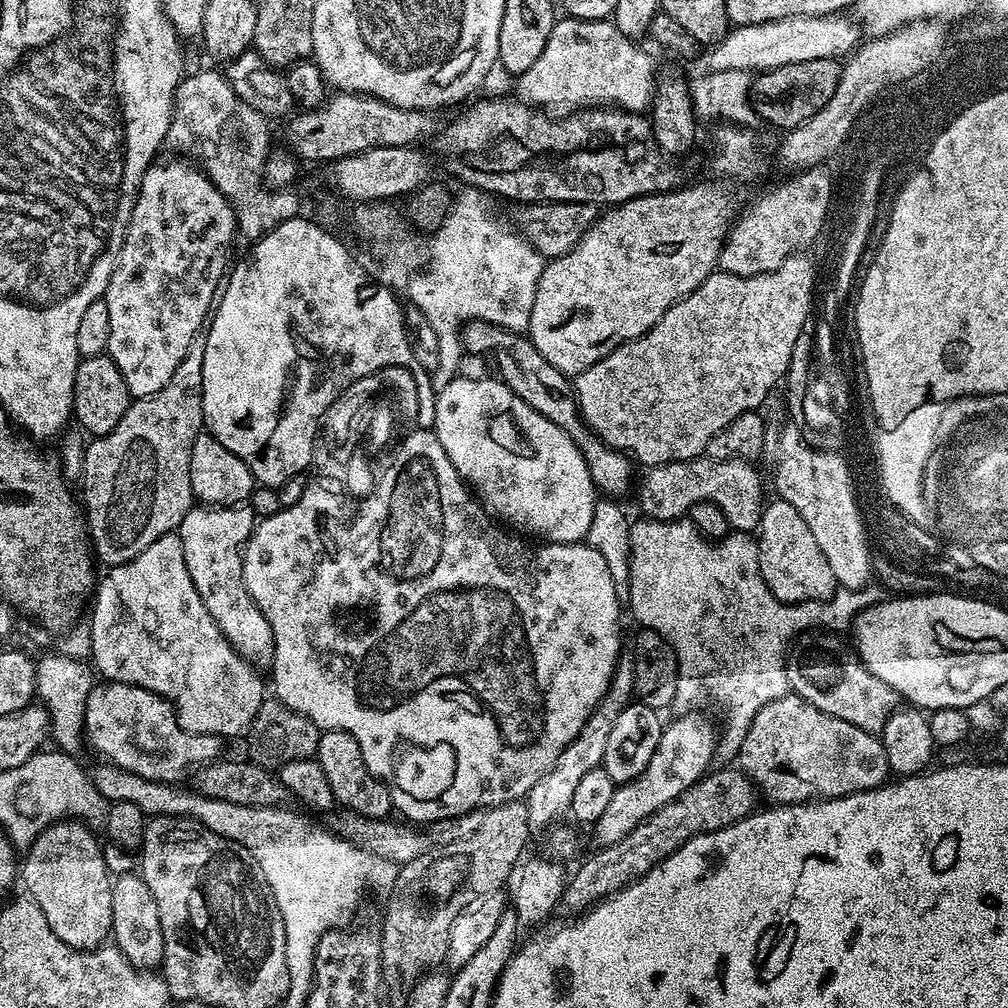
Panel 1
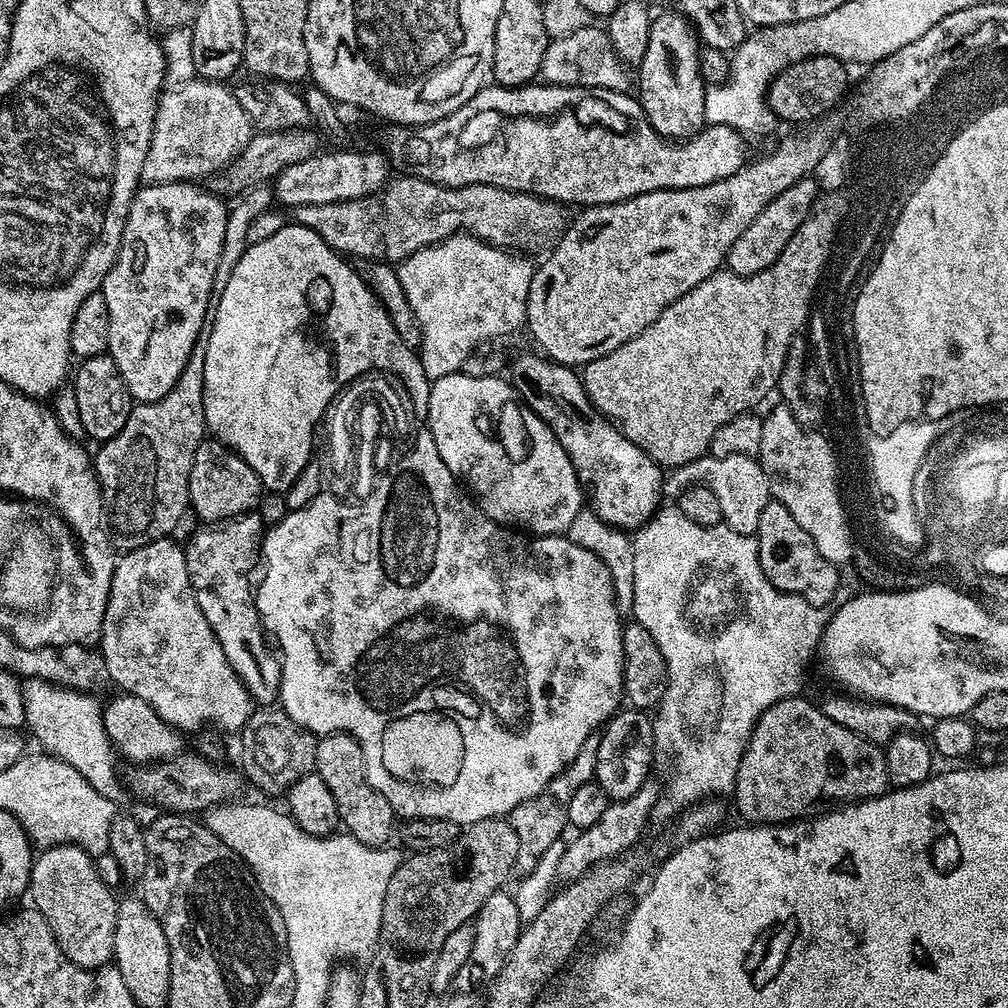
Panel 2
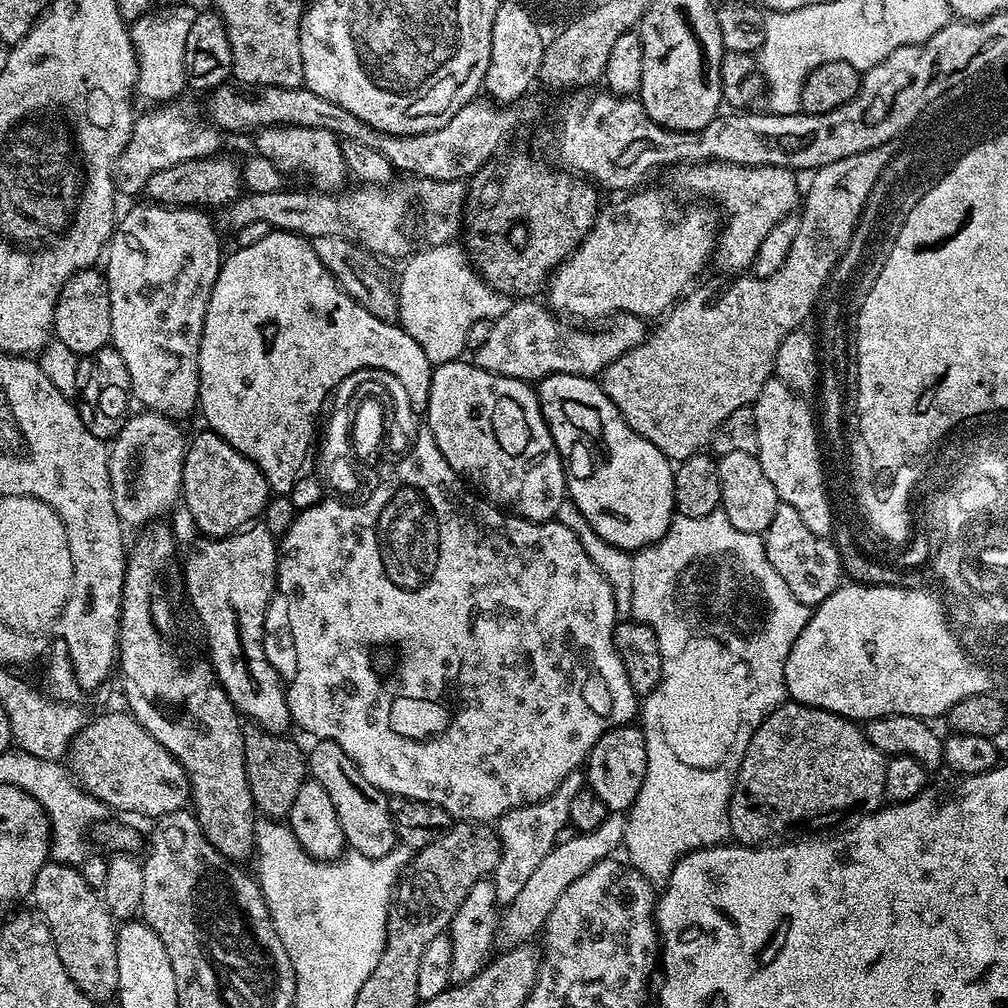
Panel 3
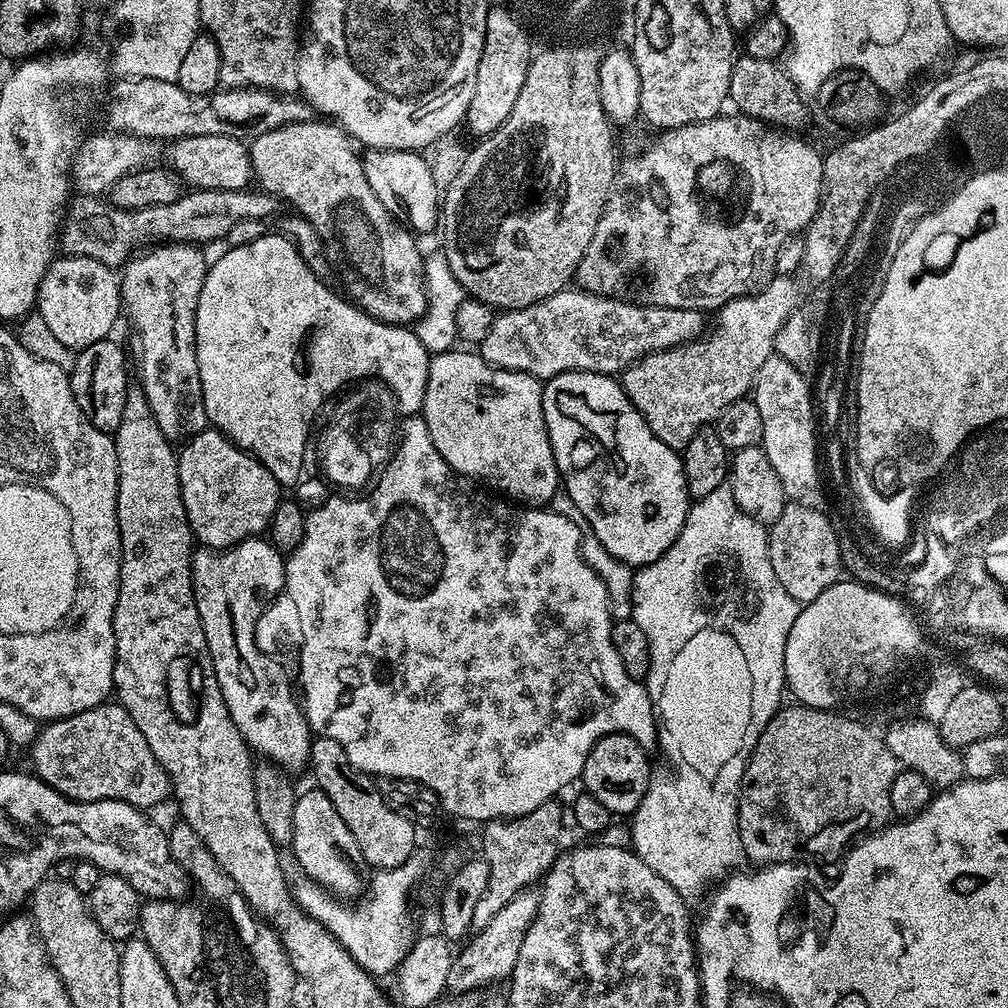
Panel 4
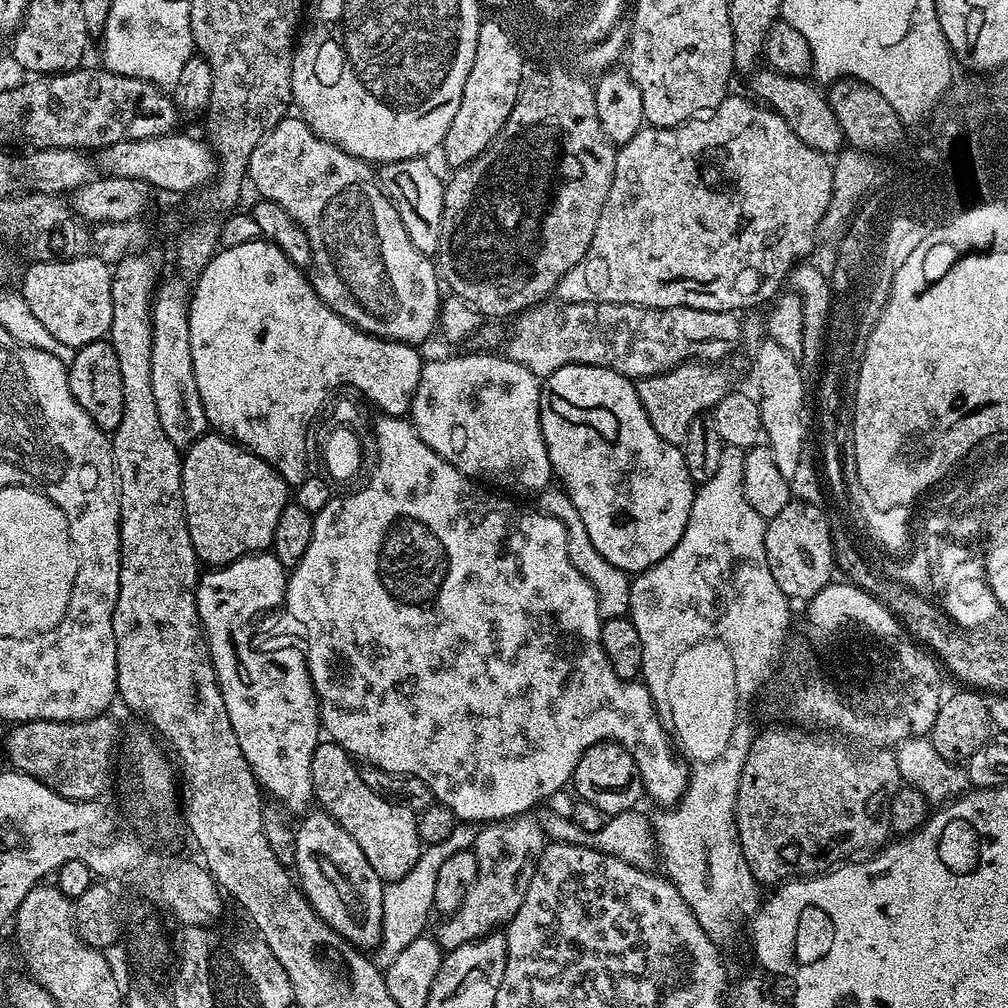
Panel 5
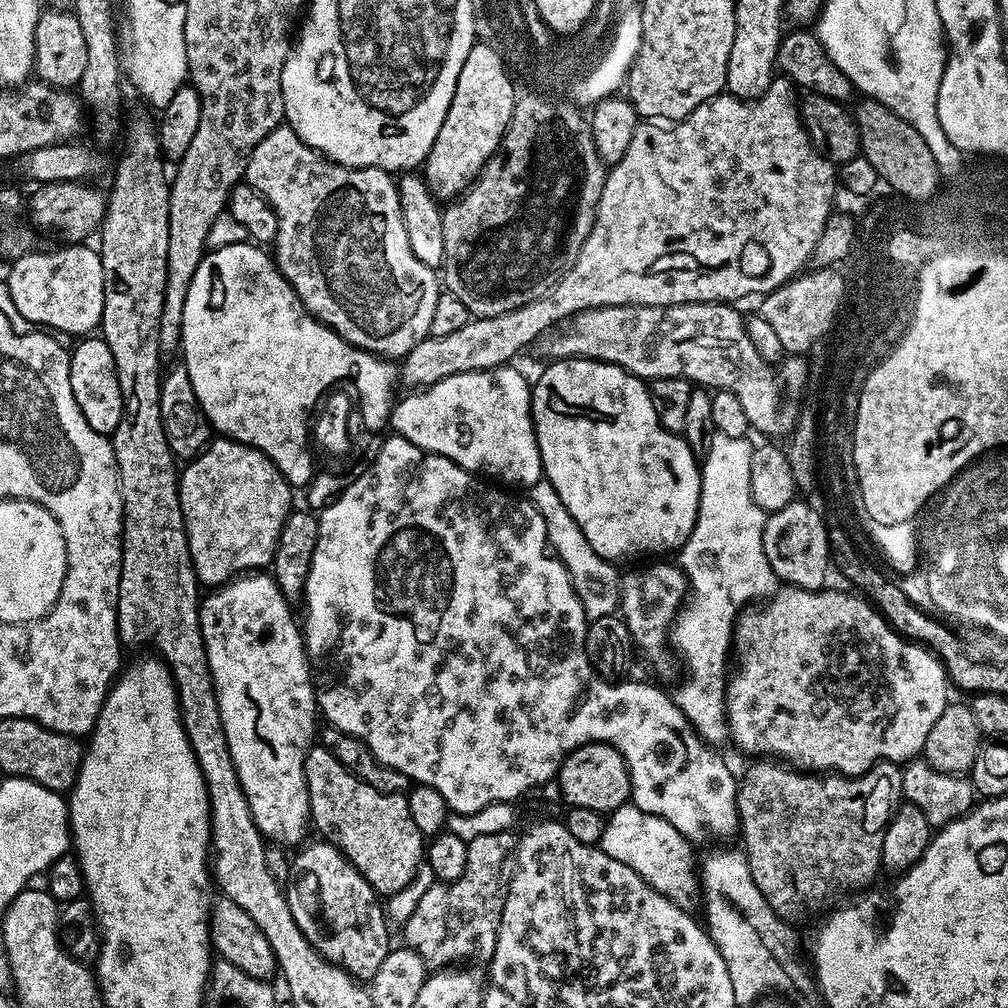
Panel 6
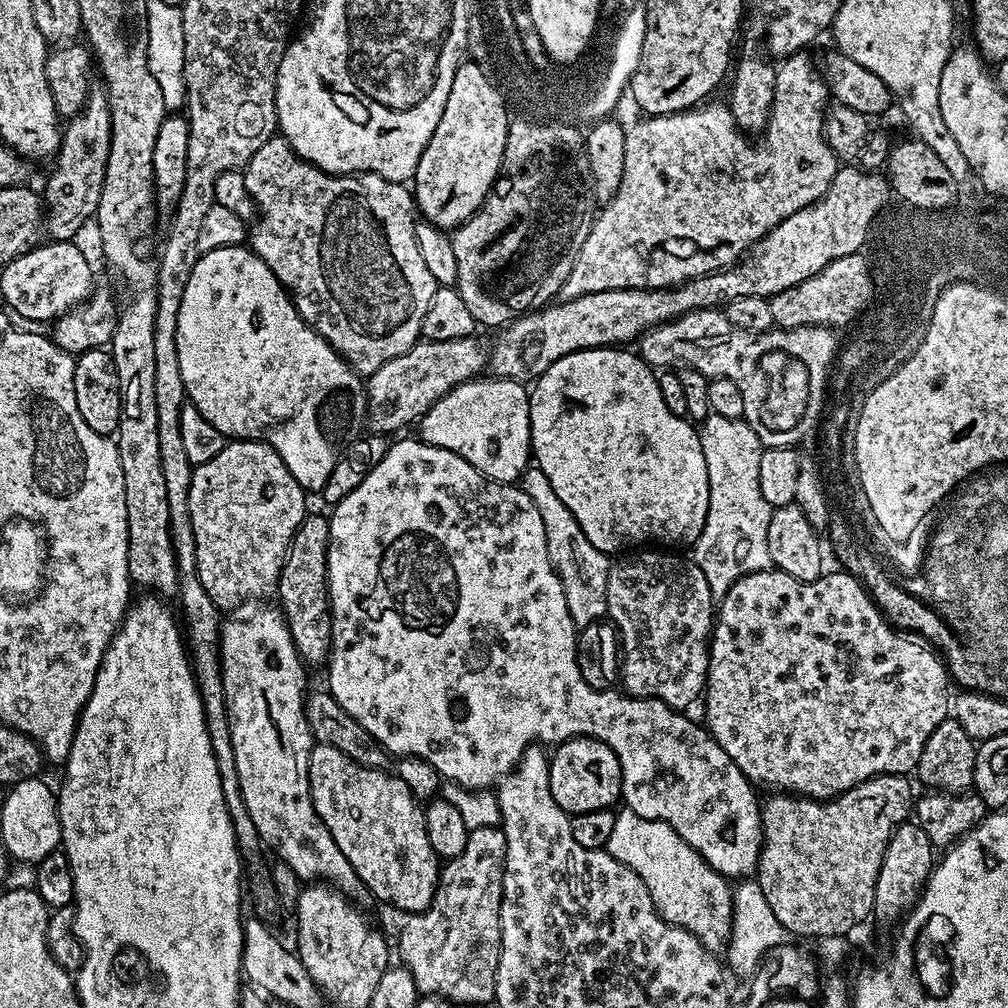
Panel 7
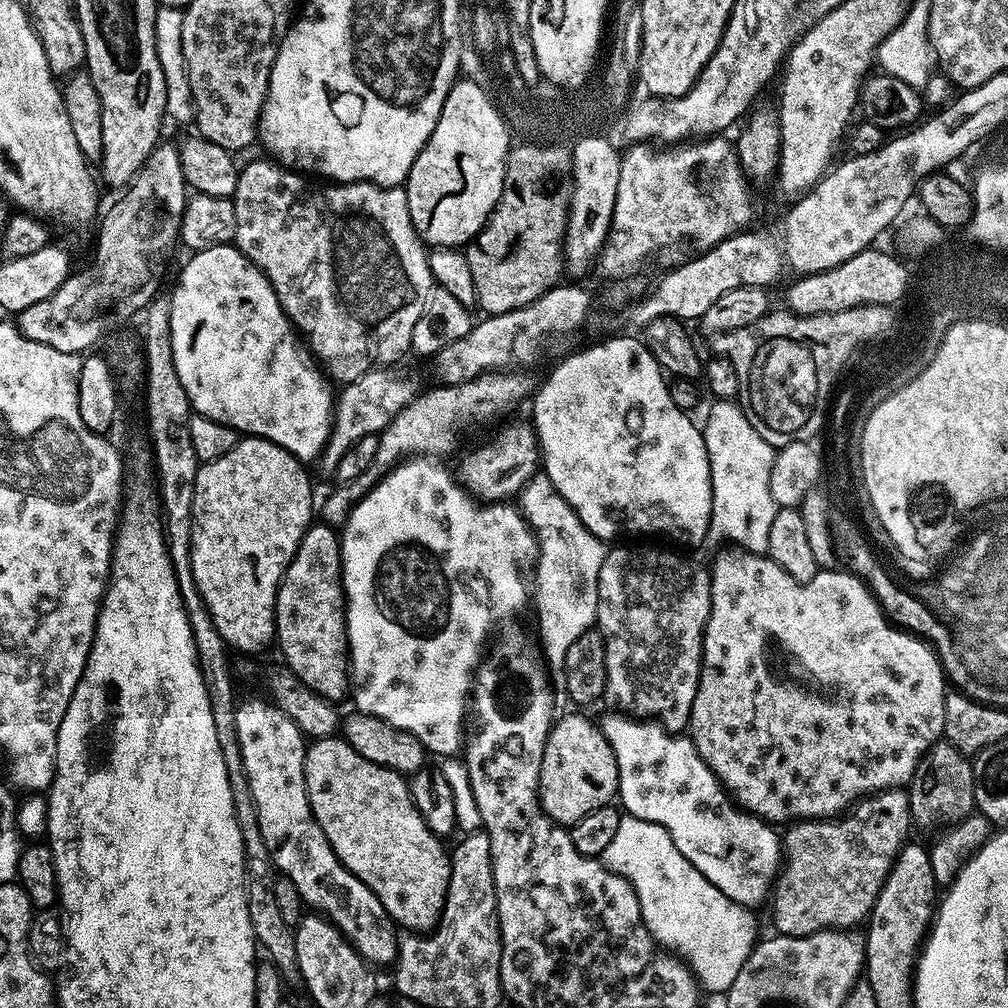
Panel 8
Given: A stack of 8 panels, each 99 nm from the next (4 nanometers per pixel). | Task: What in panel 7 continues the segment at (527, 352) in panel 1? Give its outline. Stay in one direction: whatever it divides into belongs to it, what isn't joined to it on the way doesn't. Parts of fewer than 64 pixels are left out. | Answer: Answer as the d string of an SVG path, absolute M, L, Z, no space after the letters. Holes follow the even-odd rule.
M609 346L606 348L587 348L574 354L566 354L566 358L558 358L554 366L550 366L540 376L537 376L530 388L528 409L530 410L530 430L532 431L532 456L535 467L546 474L554 494L562 498L566 510L574 514L578 526L582 526L582 534L590 538L598 550L615 554L619 548L628 548L631 544L644 546L647 540L653 540L656 546L676 546L672 544L695 545L696 539L706 526L706 514L710 502L710 486L706 470L706 454L702 454L702 442L699 431L685 417L674 414L670 406L666 406L666 398L662 398L662 390L657 373L651 364L645 362L635 351L627 352L624 346Z

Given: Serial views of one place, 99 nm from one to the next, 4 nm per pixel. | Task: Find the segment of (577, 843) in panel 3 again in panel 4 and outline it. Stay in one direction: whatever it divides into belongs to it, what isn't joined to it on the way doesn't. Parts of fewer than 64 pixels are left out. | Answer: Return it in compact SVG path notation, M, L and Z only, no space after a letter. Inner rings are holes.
M532 890L519 892L517 896L510 898L510 902L506 902L506 906L502 906L502 910L498 910L498 914L494 914L494 918L490 918L490 922L486 922L486 926L475 933L476 937L473 935L463 945L465 948L455 953L448 975L447 991L452 994L472 994L483 989L480 987L491 980L511 977L518 962L522 938L538 910L539 901L539 895Z

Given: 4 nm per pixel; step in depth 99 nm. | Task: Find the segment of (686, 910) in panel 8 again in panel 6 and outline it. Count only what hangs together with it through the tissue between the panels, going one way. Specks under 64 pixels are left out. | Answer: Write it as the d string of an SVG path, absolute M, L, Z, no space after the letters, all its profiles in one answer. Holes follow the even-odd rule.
M631 802L615 808L605 819L600 849L610 858L628 864L658 894L670 898L680 908L689 910L697 907L701 899L698 856L692 853L693 841L686 839L666 818L646 814L637 804Z

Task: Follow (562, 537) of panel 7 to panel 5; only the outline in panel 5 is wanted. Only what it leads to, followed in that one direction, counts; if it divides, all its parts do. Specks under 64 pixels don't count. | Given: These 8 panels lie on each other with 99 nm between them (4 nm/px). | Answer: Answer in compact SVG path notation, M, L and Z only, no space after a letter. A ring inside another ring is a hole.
M549 486L539 493L539 511L558 518L558 522L562 522L566 526L566 544L570 554L570 562L574 562L574 570L578 570L578 574L582 574L582 578L586 578L586 582L590 582L590 586L598 598L598 610L601 617L604 620L609 620L625 615L629 611L627 609L629 573L606 562L606 558L602 558L602 554L598 554L598 550L594 550L594 542L590 542L590 534L586 534L586 526L582 526L582 518L578 515L574 502L569 498L567 492L555 487Z

